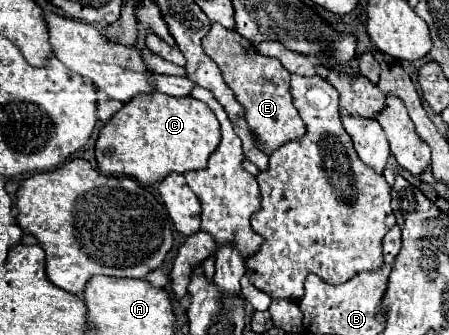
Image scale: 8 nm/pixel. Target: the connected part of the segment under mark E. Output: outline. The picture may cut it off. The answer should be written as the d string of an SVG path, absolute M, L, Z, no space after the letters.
M213 24L203 38L203 50L219 66L223 80L235 92L245 108L249 128L257 134L263 152L273 154L285 142L303 136L305 124L299 118L289 92L289 72L277 58L261 56L251 42L241 38L235 30L227 30L221 24Z

